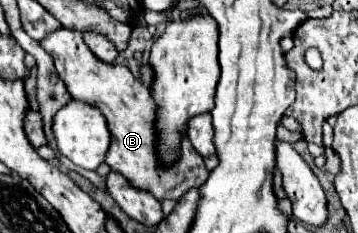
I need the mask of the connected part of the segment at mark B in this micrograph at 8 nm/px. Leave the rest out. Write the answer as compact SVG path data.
M59 28L51 32L41 42L41 46L53 56L57 74L65 82L73 100L81 100L99 108L107 118L111 132L111 148L107 152L105 162L111 166L113 172L125 176L131 186L151 192L157 200L169 198L175 202L181 200L187 190L199 188L207 180L209 170L205 168L203 158L197 154L197 150L189 144L187 136L181 136L179 158L171 164L161 162L157 154L157 110L151 92L141 86L141 82L129 72L129 68L97 60L97 56L93 56L93 52L89 52L89 48L85 46L83 34L77 30Z

